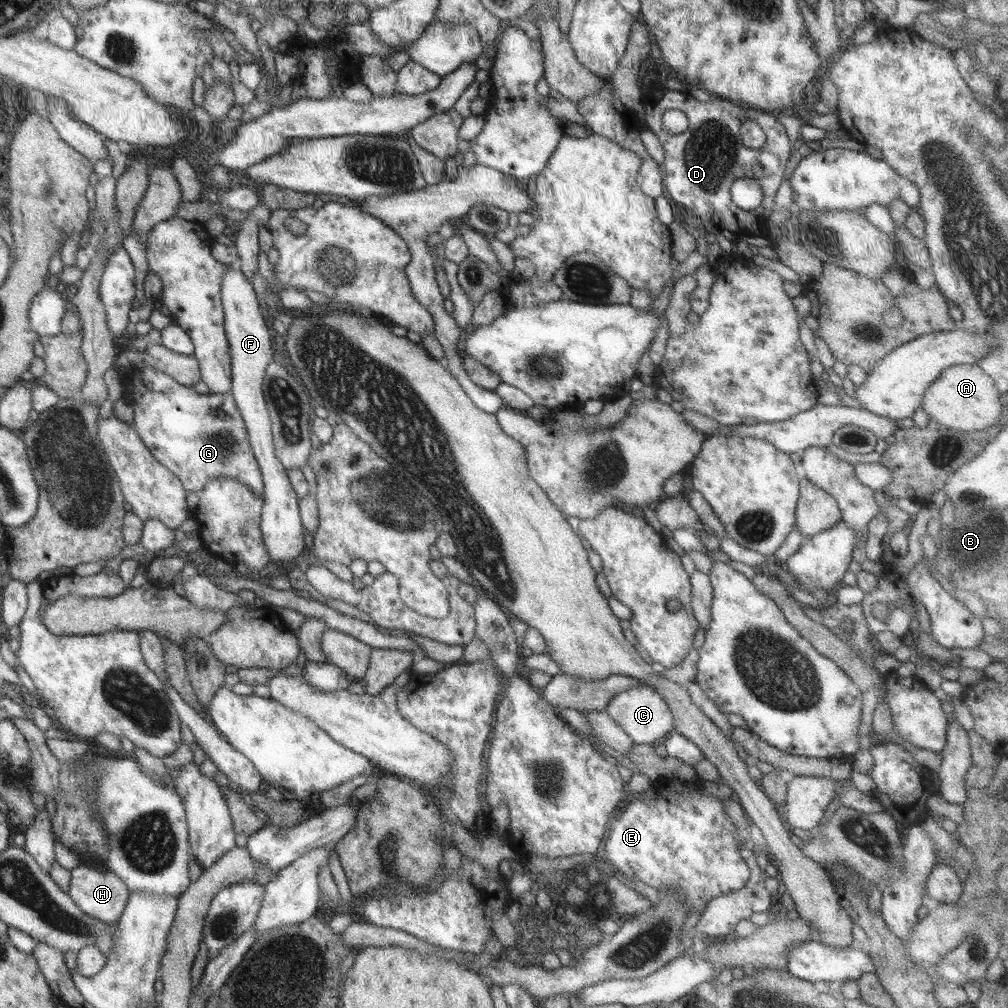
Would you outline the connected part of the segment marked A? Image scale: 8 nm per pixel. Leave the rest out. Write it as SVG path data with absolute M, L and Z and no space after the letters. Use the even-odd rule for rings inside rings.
M958 364L940 372L940 377L925 392L921 407L930 418L947 429L974 432L986 430L998 422L998 416L1002 414L1002 396L1004 395L996 388L994 380L984 374L978 365Z

